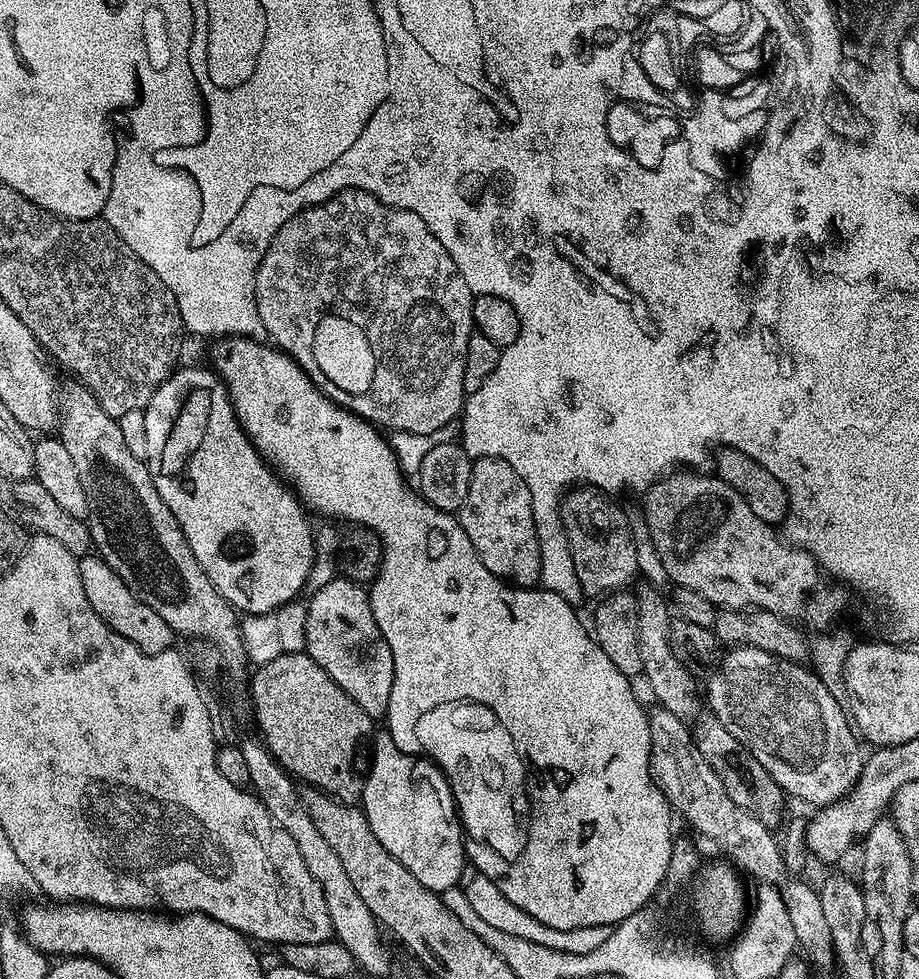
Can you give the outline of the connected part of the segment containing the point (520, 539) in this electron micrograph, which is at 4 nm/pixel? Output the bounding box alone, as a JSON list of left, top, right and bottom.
[458,456,540,586]

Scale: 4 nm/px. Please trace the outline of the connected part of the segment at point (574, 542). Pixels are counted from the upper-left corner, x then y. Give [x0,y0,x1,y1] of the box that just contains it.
[560,486,639,598]

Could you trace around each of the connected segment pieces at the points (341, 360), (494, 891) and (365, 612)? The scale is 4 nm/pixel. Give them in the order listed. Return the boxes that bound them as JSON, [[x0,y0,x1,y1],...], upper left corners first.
[[256,188,474,434],[462,876,613,954],[306,578,394,718]]

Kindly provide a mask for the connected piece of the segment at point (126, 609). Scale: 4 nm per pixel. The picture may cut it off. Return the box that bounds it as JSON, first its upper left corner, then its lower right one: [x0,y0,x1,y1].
[79,554,174,654]

